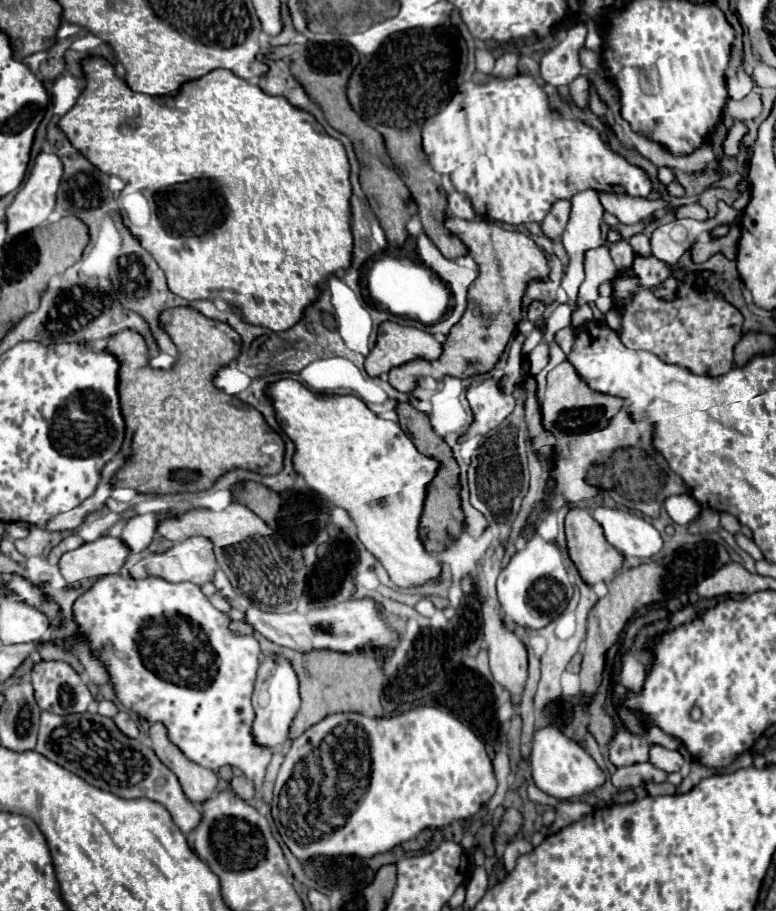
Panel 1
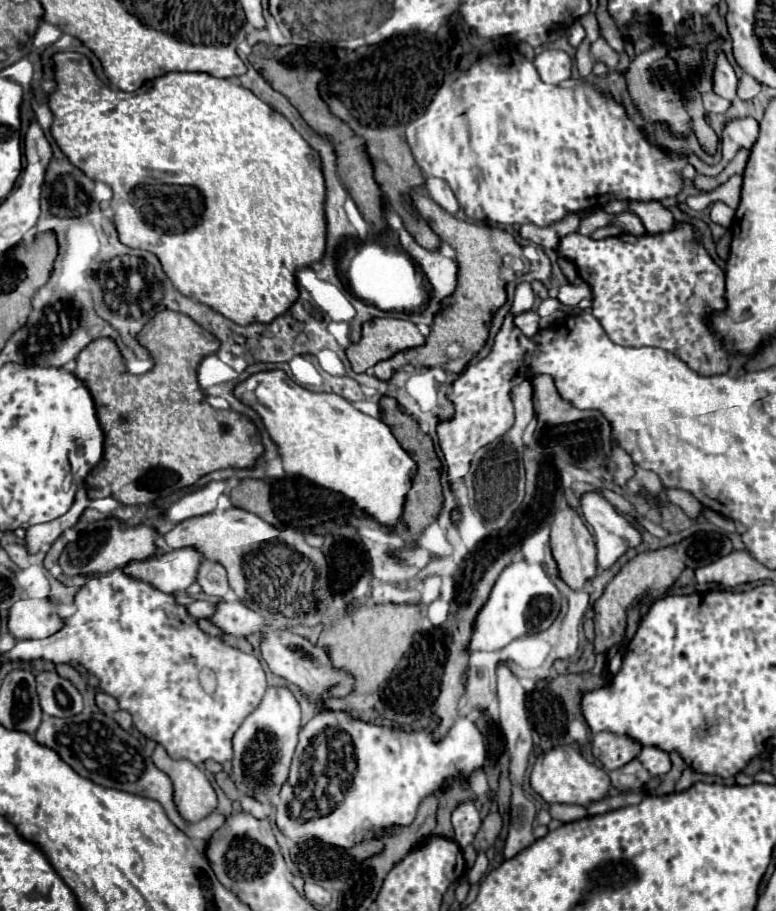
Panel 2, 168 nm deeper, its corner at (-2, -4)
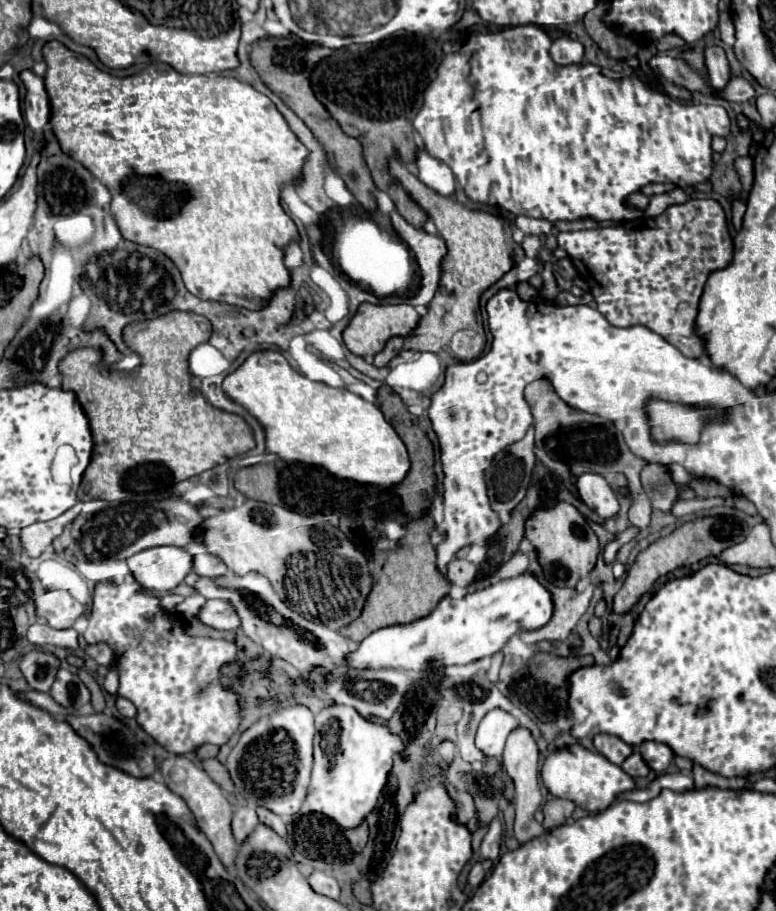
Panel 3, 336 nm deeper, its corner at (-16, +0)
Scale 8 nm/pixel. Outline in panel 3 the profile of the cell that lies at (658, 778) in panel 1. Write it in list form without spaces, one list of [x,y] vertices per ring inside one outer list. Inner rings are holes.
[[[634,751],[624,763],[622,763],[622,769],[630,775],[630,777],[646,777],[648,773],[650,773],[650,769],[648,769],[648,765],[644,763],[644,759],[642,759],[642,755],[640,755],[640,751]]]

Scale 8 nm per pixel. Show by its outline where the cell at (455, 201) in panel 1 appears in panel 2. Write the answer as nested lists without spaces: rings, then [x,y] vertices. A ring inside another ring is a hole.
[[[426,177],[424,179],[424,189],[426,193],[448,213],[456,213],[460,207],[458,207],[458,201],[454,199],[454,193],[450,191],[450,187],[446,185],[444,179],[436,179],[436,177]]]

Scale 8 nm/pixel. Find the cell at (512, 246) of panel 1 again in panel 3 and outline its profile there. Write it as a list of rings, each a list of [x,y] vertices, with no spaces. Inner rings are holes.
[[[398,159],[390,161],[390,173],[402,183],[402,187],[412,195],[412,199],[428,213],[436,223],[440,235],[448,243],[448,255],[442,263],[440,287],[428,307],[428,315],[420,319],[420,325],[408,337],[392,337],[384,351],[374,357],[376,367],[386,367],[402,351],[432,351],[438,353],[450,345],[450,339],[460,329],[482,329],[482,313],[478,307],[480,295],[500,281],[514,267],[513,251],[520,248],[512,238],[509,223],[501,216],[487,211],[470,211],[452,197],[444,197],[416,179]]]

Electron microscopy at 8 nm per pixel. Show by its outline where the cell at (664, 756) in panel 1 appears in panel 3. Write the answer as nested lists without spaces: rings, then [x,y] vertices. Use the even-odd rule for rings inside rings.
[[[644,741],[640,745],[640,753],[642,753],[644,761],[648,763],[648,767],[654,769],[654,773],[664,773],[674,759],[672,749],[668,745],[656,743],[656,741]]]

